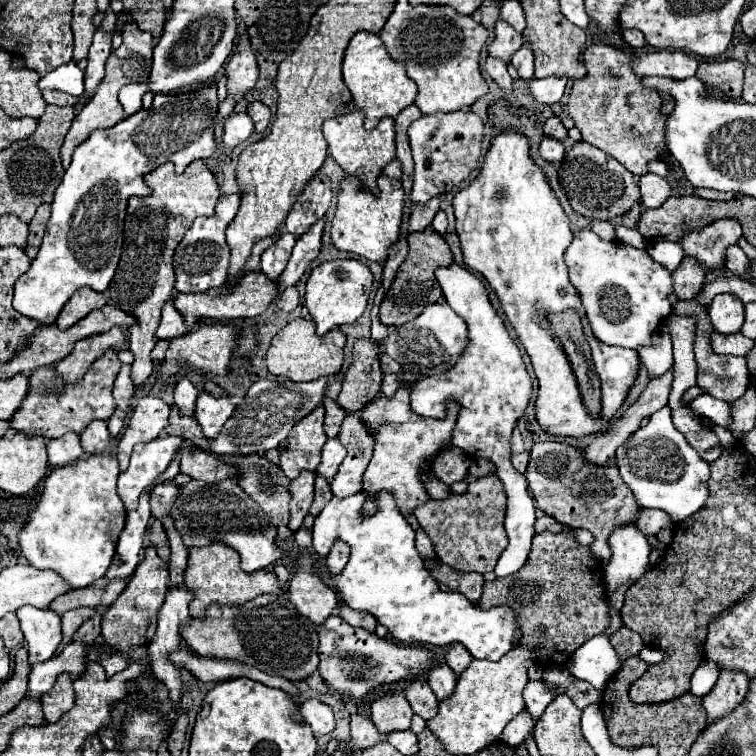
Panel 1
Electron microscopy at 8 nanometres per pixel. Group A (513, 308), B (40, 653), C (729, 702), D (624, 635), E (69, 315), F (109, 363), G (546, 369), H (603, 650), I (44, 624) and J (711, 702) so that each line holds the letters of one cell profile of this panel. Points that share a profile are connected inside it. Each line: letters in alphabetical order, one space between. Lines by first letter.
A G
B I
C J
D
E
F
H

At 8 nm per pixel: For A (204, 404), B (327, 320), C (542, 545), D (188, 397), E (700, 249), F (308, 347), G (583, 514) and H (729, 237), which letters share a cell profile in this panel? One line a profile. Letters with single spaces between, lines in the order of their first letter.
A
B
C
D
E H
F
G

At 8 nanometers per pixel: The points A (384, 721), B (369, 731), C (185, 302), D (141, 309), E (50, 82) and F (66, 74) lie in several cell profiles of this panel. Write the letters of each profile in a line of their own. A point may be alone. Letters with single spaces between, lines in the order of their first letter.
A
B
C
D
E F

